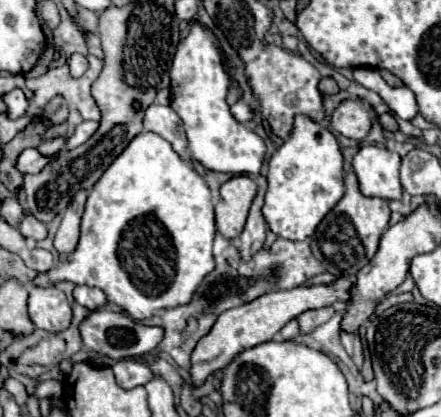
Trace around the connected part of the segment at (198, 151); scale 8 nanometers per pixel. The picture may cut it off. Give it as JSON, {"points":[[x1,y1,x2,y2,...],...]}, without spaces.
{"points":[[194,24,188,36,176,48,170,74,170,106,184,122,188,150,192,158,208,170,258,176,264,162,266,144,254,130,246,128,232,116,230,106,226,104,228,88,230,76,222,64,216,46,212,44,204,28,200,24]]}

